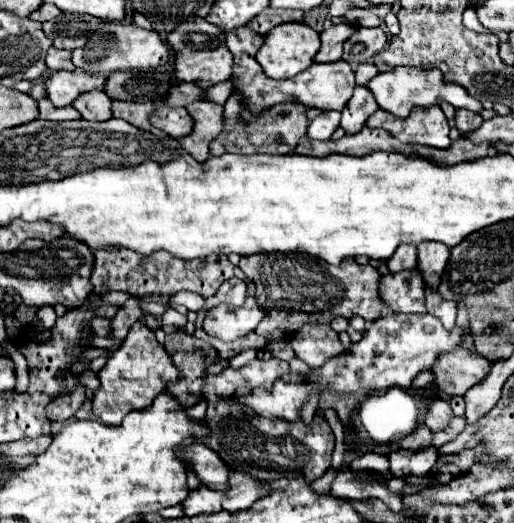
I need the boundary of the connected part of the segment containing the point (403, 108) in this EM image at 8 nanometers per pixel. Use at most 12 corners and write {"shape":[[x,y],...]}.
{"shape":[[399,67],[365,87],[379,109],[407,117],[437,99],[475,113],[481,103],[437,69]]}

